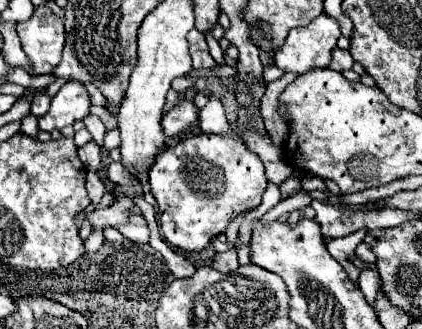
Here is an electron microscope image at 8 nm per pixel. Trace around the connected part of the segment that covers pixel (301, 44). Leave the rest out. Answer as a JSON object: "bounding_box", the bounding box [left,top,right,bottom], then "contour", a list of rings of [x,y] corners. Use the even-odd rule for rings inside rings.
{"bounding_box":[275,16,341,74],"contour":[[[317,16],[305,28],[293,28],[285,44],[275,52],[275,66],[281,70],[303,74],[311,68],[327,68],[331,50],[337,46],[341,30],[331,16]]]}

